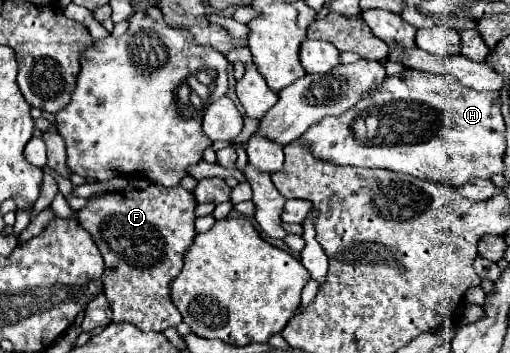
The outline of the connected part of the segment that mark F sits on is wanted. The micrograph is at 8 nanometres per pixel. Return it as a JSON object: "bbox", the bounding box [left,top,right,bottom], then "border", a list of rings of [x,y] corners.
{"bbox":[78,184,196,332],"border":[[[150,184],[144,190],[104,192],[100,196],[92,196],[88,204],[78,210],[80,226],[90,232],[104,258],[104,294],[108,298],[114,322],[134,324],[142,332],[164,332],[166,328],[182,322],[180,312],[170,302],[168,284],[180,272],[184,252],[188,250],[188,246],[192,246],[192,240],[196,236],[194,208],[196,204],[192,204],[192,192],[188,192],[186,188],[164,188]]]}

